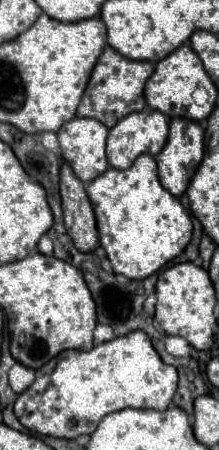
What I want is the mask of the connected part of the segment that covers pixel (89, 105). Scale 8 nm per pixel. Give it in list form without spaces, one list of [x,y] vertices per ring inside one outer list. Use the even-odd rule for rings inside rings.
[[[106,47],[92,71],[88,87],[78,105],[78,117],[92,117],[92,119],[104,123],[108,129],[112,129],[112,125],[116,125],[128,113],[146,109],[144,85],[146,85],[148,77],[152,75],[152,71],[154,71],[154,63],[132,61],[132,59],[122,57],[116,49]]]

